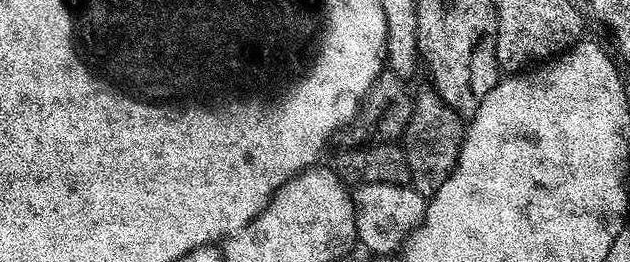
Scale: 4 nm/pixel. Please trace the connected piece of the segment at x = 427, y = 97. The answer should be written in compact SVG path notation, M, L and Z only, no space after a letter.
M432 90L416 93L413 113L409 123L403 128L405 132L403 147L412 187L416 188L421 196L426 198L432 196L437 187L452 174L461 153L461 142L465 139L466 127L462 113L447 106L439 93Z

